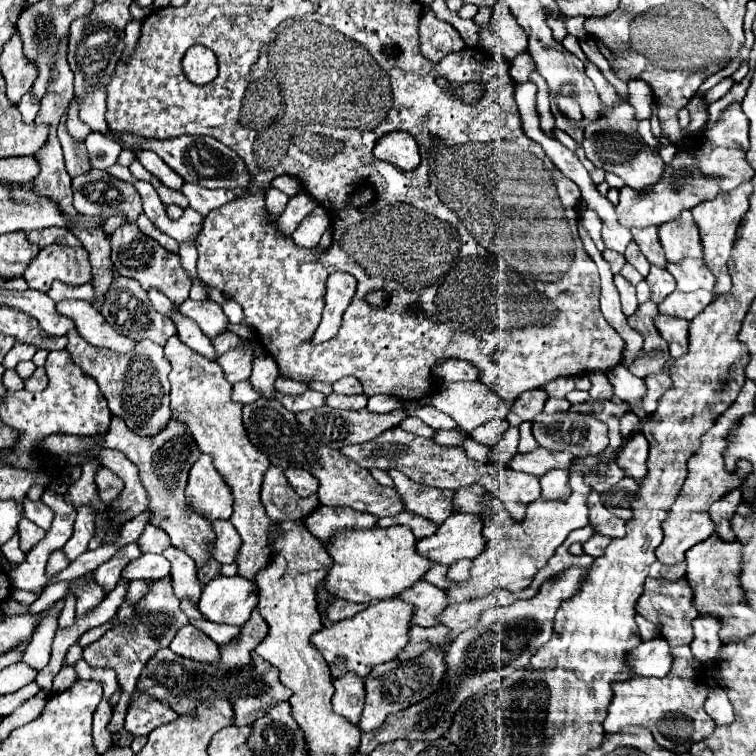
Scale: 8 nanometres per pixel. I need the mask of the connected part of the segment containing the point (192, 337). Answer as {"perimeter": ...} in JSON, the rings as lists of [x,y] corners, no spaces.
{"perimeter":[[[172,314],[172,320],[174,320],[176,328],[178,328],[178,338],[180,338],[186,346],[190,346],[192,350],[200,352],[200,356],[210,358],[212,362],[216,360],[216,348],[212,346],[212,342],[210,342],[208,338],[204,338],[202,330],[200,330],[190,318],[182,318],[182,316],[178,316],[178,314]]]}

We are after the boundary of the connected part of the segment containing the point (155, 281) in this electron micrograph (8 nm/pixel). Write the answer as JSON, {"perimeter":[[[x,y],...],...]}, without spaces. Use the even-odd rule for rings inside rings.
{"perimeter":[[[126,222],[118,230],[114,230],[114,234],[110,236],[110,246],[112,246],[112,264],[120,276],[140,282],[140,286],[144,290],[150,290],[150,288],[160,290],[162,294],[166,294],[170,298],[170,302],[174,306],[180,306],[180,302],[184,302],[188,298],[192,282],[190,282],[188,274],[182,270],[178,254],[164,250],[156,240],[142,234],[136,224]]]}

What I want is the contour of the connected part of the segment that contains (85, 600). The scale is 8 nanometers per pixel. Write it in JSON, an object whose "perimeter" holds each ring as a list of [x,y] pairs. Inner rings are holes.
{"perimeter":[[[78,578],[78,582],[70,584],[68,594],[76,596],[76,616],[84,616],[88,610],[92,610],[96,604],[100,604],[106,596],[104,590],[100,590],[100,586],[96,586],[96,582],[92,578],[88,578],[88,580]]]}

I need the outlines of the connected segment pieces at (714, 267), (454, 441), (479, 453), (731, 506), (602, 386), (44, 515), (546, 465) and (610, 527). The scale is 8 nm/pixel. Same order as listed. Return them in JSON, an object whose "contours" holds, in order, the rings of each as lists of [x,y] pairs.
{"contours":[[[[744,182],[740,188],[732,190],[732,194],[718,194],[714,200],[702,202],[700,206],[692,208],[694,220],[696,220],[698,228],[700,228],[700,240],[702,240],[702,248],[704,248],[702,260],[710,268],[710,272],[716,276],[716,288],[714,288],[716,296],[720,296],[720,294],[724,294],[724,292],[728,292],[732,288],[732,280],[730,280],[726,262],[730,258],[730,250],[734,246],[734,240],[736,240],[736,228],[738,228],[742,216],[748,210],[750,194],[752,194],[752,184]]],[[[436,430],[434,442],[442,444],[442,446],[458,446],[464,438],[466,438],[466,434],[460,434],[458,430]]],[[[468,436],[460,446],[462,446],[462,448],[464,448],[464,452],[466,452],[470,458],[474,458],[474,460],[480,460],[480,462],[488,462],[488,460],[490,460],[492,446],[480,444],[480,442],[476,442],[476,440],[474,440],[474,438],[470,438],[470,436]]],[[[730,490],[728,494],[724,494],[724,498],[716,500],[710,508],[708,508],[708,514],[712,518],[712,522],[716,524],[716,528],[720,530],[720,536],[724,538],[724,542],[732,542],[734,540],[734,534],[732,530],[728,528],[728,522],[732,518],[732,514],[736,512],[740,504],[740,490]]],[[[588,374],[588,378],[592,382],[592,388],[588,390],[592,398],[604,398],[604,400],[612,398],[612,384],[608,382],[606,374]]],[[[28,496],[24,498],[24,516],[28,520],[32,520],[36,526],[40,526],[42,530],[48,530],[52,524],[52,510],[48,506],[44,506],[41,500],[32,502]]],[[[536,448],[532,454],[516,454],[510,468],[540,478],[552,468],[570,468],[574,458],[576,456],[572,452],[552,452],[552,450]]],[[[594,492],[588,496],[586,500],[588,504],[588,518],[590,518],[590,526],[598,532],[598,534],[604,534],[604,536],[610,536],[610,538],[618,538],[624,534],[624,520],[616,518],[614,514],[610,514],[602,502],[600,502],[600,494]]]]}

